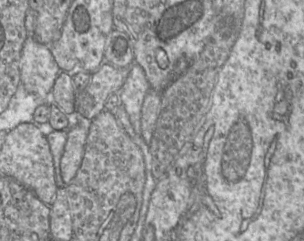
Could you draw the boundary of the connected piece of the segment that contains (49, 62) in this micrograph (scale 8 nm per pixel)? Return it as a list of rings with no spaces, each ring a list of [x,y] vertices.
[[[28,36],[20,58],[20,82],[25,90],[43,102],[48,102],[60,72],[49,46],[37,42],[33,36]]]

